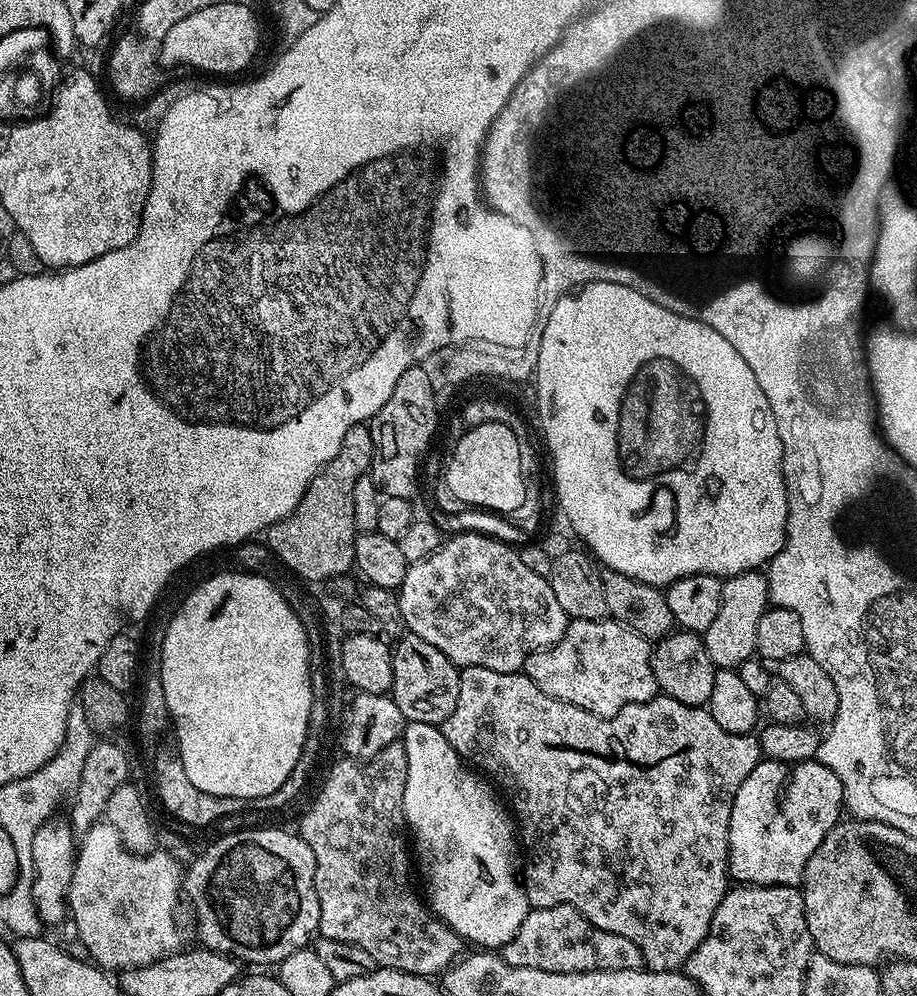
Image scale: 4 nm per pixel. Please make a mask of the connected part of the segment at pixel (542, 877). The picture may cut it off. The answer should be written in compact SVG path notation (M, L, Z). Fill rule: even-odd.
M482 666L460 668L458 706L454 706L454 714L444 720L442 731L446 742L454 746L461 760L483 773L506 797L518 821L518 836L522 841L524 893L532 908L549 908L559 904L574 906L594 926L610 930L610 934L622 934L622 938L630 938L630 942L634 942L634 946L638 946L644 955L644 963L651 971L675 972L683 969L690 954L694 954L694 950L698 950L698 946L708 937L714 910L718 910L730 887L730 810L734 806L734 794L738 794L738 786L746 782L746 774L750 774L750 770L754 770L754 766L762 759L760 742L755 735L730 734L722 730L718 722L714 722L707 707L692 708L663 694L657 694L653 700L622 706L622 710L613 716L595 716L578 706L550 698L550 694L538 690L538 686L534 686L534 682L523 671L499 673Z

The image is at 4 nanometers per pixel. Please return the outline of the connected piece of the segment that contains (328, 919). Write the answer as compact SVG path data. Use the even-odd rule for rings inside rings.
M332 776L332 784L319 785L320 793L300 820L298 834L314 850L314 886L320 907L319 935L326 939L361 947L382 968L393 968L415 976L439 977L448 971L465 951L465 941L450 926L441 922L427 903L412 889L410 870L390 870L390 864L358 862L352 856L352 836L340 832L340 776Z

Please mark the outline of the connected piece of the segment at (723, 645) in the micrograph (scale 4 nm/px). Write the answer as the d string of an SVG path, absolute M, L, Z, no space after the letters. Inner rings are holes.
M763 571L743 572L729 576L722 586L722 606L714 622L702 633L704 649L710 654L710 662L720 670L736 670L742 662L756 656L758 622L770 607L768 599L768 578Z

